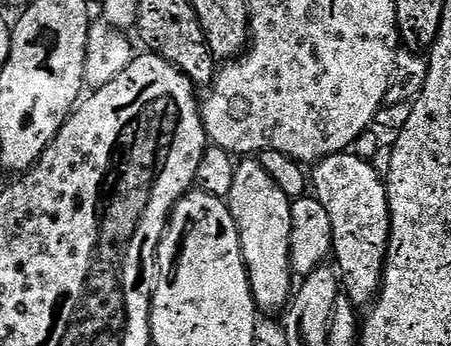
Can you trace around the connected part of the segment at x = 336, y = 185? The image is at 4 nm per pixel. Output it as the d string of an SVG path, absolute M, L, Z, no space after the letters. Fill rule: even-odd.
M342 152L327 156L322 162L316 163L311 170L311 190L312 193L321 201L323 208L327 208L327 216L331 216L331 232L333 233L332 257L337 257L335 261L336 269L339 271L343 294L353 302L357 308L368 307L381 292L381 278L385 275L385 258L389 254L389 233L391 232L391 212L389 211L389 197L385 191L385 184L380 174L375 172L370 159L360 158L359 155L352 152Z

